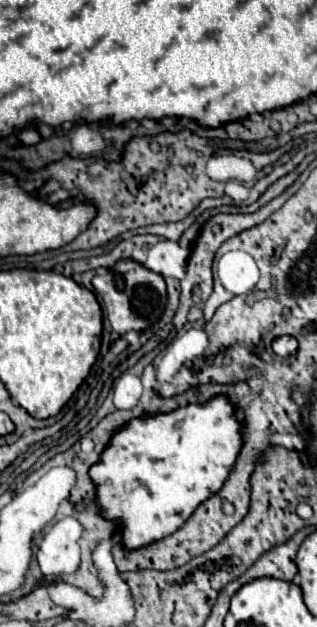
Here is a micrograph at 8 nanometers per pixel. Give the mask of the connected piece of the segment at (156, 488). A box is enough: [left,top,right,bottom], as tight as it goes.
[95,395,245,551]

